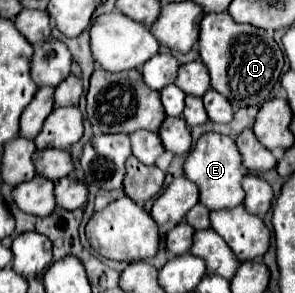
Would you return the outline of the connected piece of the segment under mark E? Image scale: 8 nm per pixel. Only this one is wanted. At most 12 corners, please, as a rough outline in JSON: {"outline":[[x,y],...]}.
{"outline":[[202,134],[184,162],[210,210],[244,202],[230,136]]}

